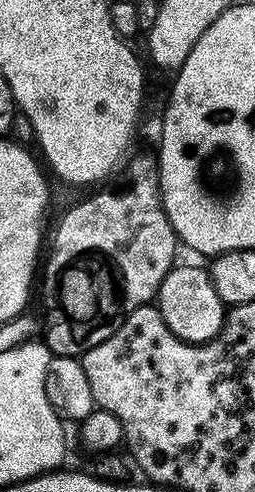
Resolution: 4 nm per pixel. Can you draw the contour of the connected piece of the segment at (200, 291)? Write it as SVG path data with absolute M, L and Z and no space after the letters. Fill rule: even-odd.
M183 264L174 266L167 278L163 278L155 307L163 314L163 322L167 322L171 334L179 337L184 344L206 344L225 329L227 305L219 298L212 275L206 269L204 272L201 268Z

